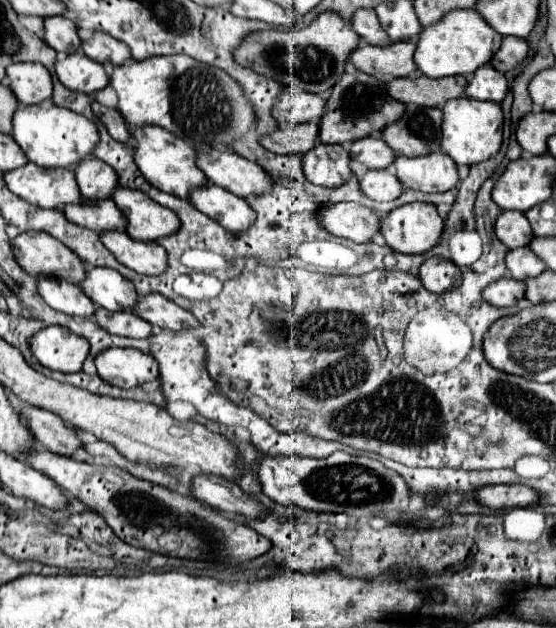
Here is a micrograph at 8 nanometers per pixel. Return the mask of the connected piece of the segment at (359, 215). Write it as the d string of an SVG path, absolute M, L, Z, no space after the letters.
M359 203L325 205L325 209L319 209L317 217L331 235L355 243L369 243L379 235L379 215Z

